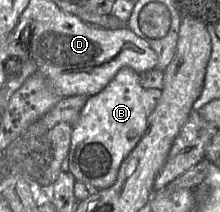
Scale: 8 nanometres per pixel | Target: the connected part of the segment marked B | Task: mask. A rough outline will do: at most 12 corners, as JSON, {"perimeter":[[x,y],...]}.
{"perimeter":[[121,68],[73,125],[76,181],[111,187],[147,128],[144,88]]}

